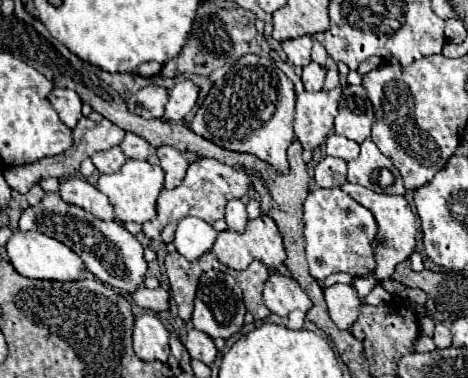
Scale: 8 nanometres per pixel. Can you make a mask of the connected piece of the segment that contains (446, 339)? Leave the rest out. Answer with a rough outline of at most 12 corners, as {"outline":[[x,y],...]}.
{"outline":[[443,323],[435,325],[437,349],[451,347],[451,331]]}

